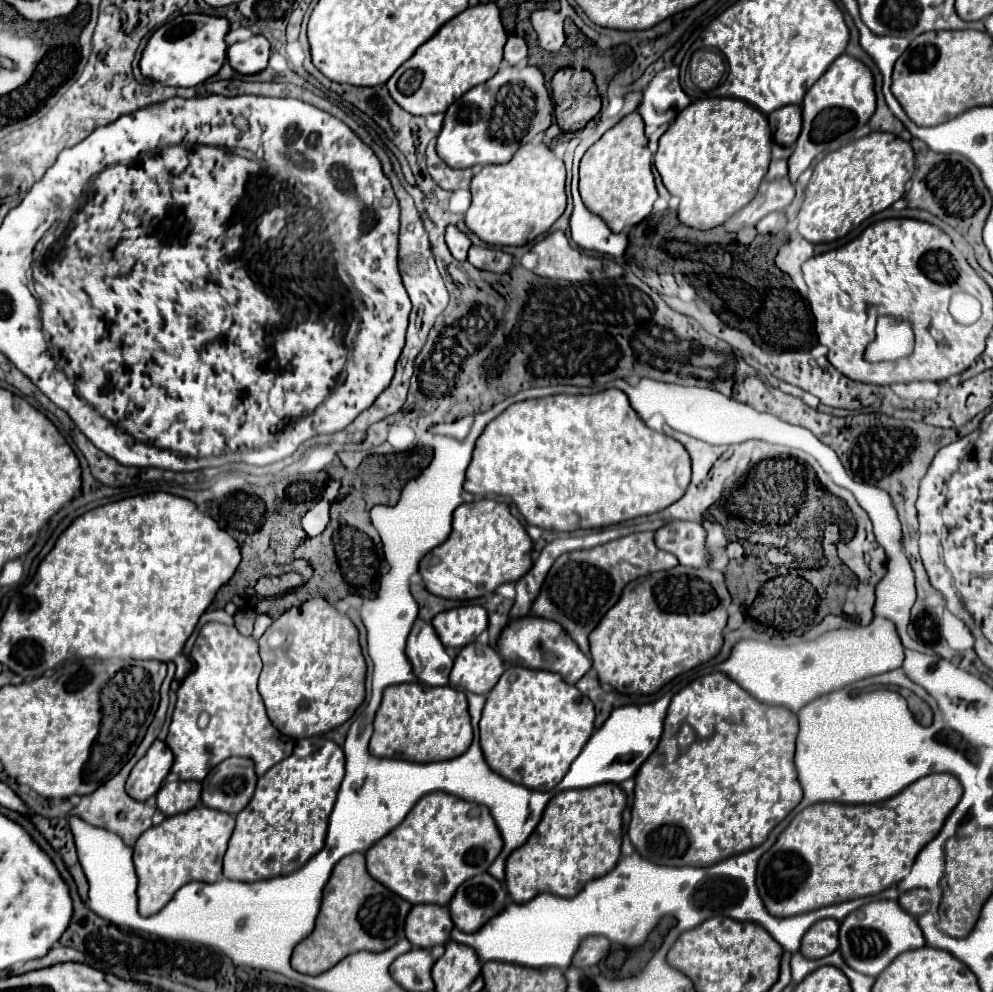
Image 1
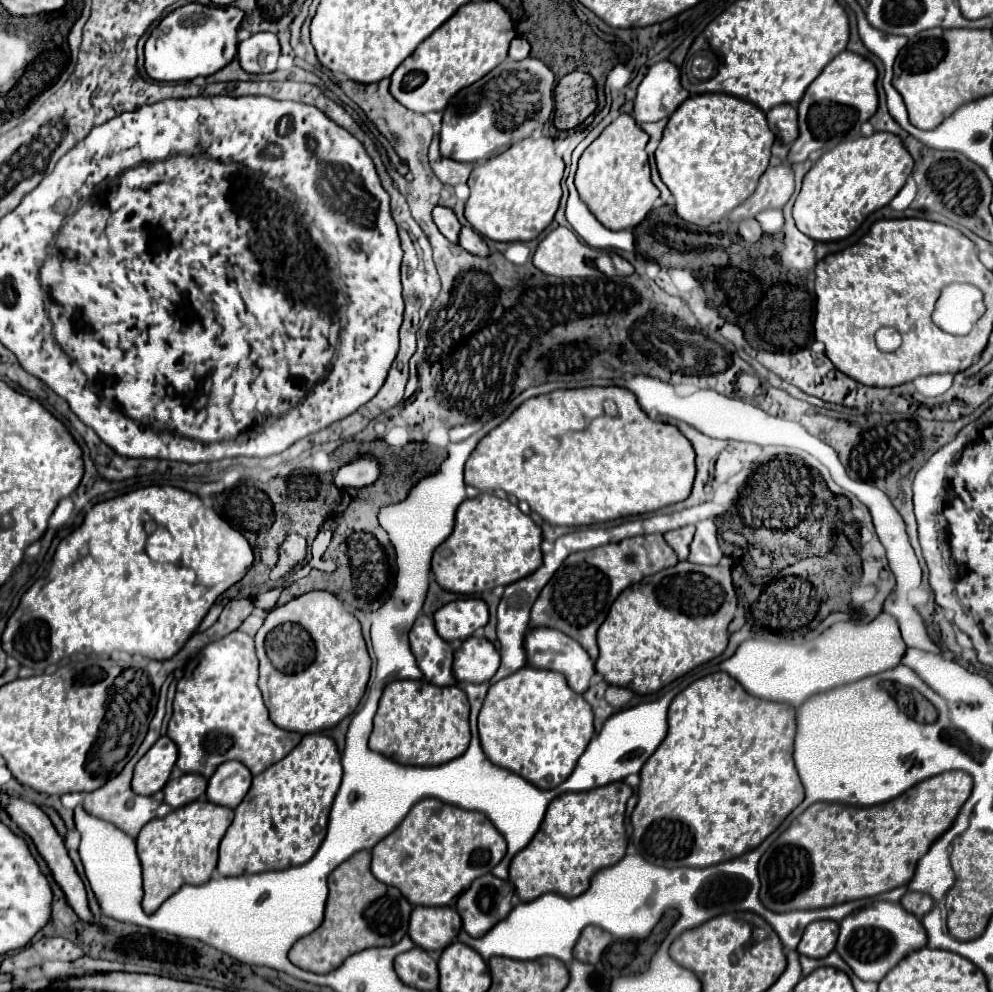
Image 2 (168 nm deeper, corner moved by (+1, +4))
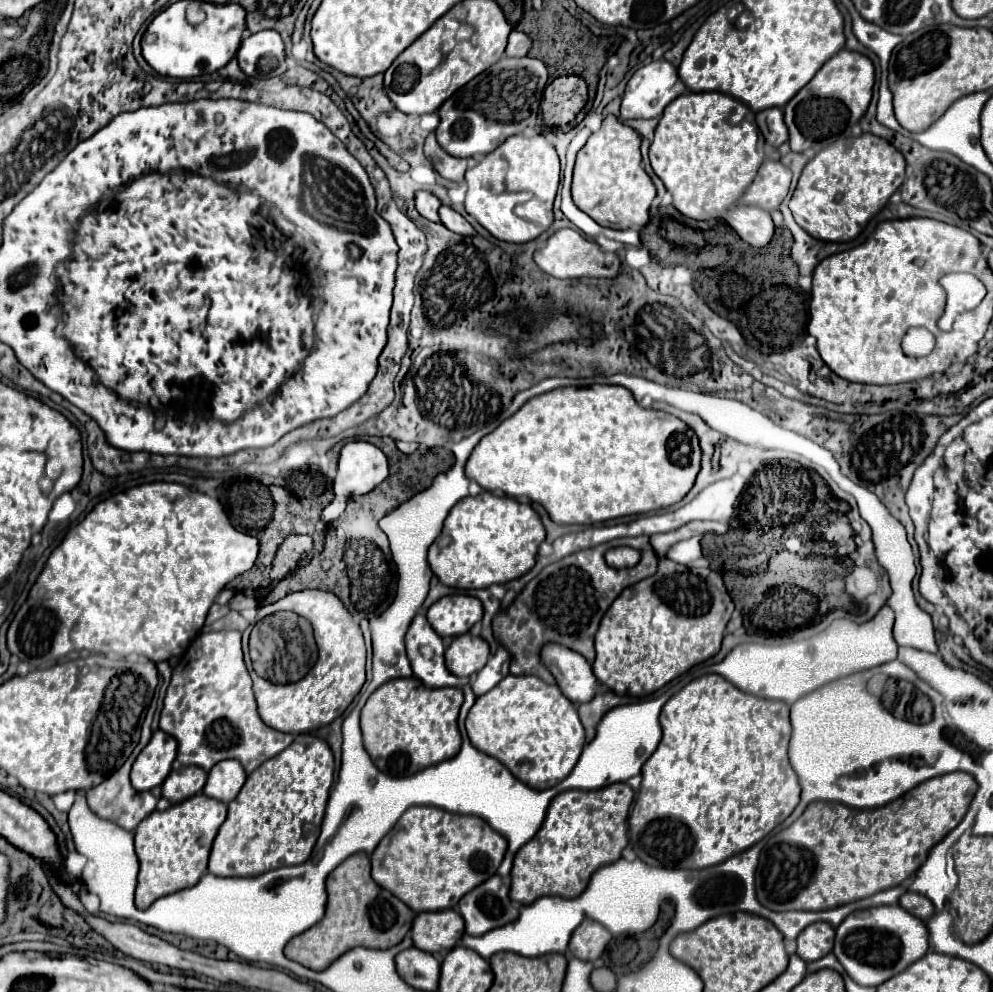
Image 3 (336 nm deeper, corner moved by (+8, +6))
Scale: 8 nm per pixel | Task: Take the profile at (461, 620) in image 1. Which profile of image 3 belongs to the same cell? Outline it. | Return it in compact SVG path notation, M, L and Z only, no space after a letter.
M447 595L433 603L427 621L441 637L457 637L467 633L483 617L483 605L471 595Z

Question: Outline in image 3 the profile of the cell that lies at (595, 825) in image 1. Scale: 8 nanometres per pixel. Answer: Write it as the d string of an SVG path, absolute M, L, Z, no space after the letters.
M613 783L595 791L563 791L547 809L545 821L535 837L517 851L511 869L509 897L521 905L533 903L543 895L577 897L591 875L621 857L627 845L627 813L633 801L633 789L627 783Z

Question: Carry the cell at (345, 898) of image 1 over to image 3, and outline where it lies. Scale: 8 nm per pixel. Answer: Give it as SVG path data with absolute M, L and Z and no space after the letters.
M359 851L347 857L339 867L335 867L327 877L327 909L325 917L307 929L305 933L293 937L285 947L285 957L301 963L313 971L323 971L345 951L363 945L371 949L389 949L397 945L411 929L415 913L399 901L393 893L379 887L371 875L369 855Z

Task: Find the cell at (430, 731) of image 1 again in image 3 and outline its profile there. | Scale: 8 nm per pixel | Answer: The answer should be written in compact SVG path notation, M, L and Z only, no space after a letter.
M391 679L383 683L361 711L363 745L373 763L387 775L405 777L457 755L461 735L457 729L463 691L457 687L427 689L421 679Z

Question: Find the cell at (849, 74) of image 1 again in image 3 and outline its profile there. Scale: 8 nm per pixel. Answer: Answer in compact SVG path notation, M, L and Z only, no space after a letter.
M841 49L833 55L817 75L785 105L785 125L789 129L791 151L803 153L805 149L821 151L841 137L849 137L851 129L867 111L873 95L873 63L855 51Z

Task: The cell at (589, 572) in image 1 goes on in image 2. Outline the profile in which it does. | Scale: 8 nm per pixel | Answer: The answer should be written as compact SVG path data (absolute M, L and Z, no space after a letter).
M660 533L630 537L620 543L610 543L596 547L592 551L572 553L556 571L556 575L546 583L542 593L530 611L530 627L550 627L558 629L572 639L576 639L592 661L598 659L596 631L604 623L610 605L616 597L630 585L654 575L666 567L676 565L676 553Z

